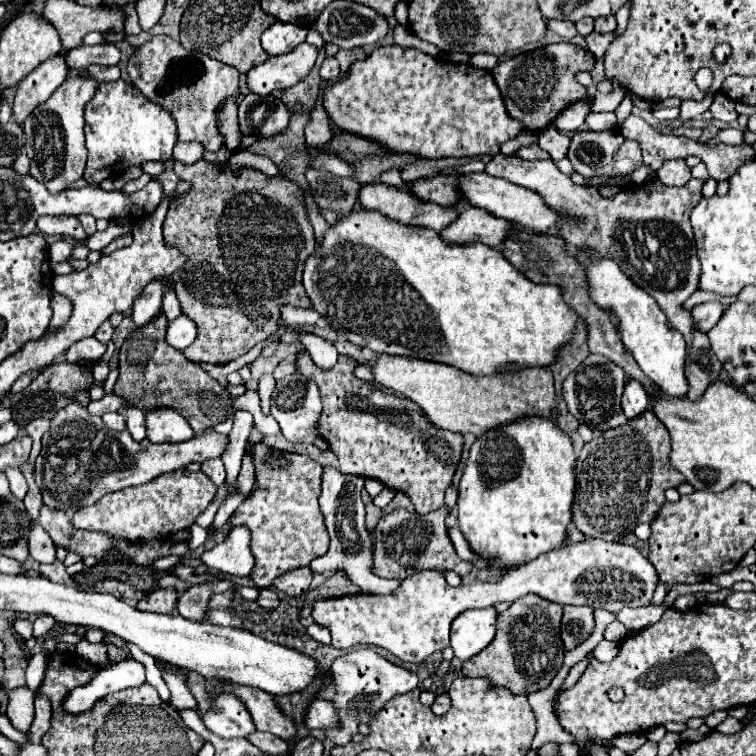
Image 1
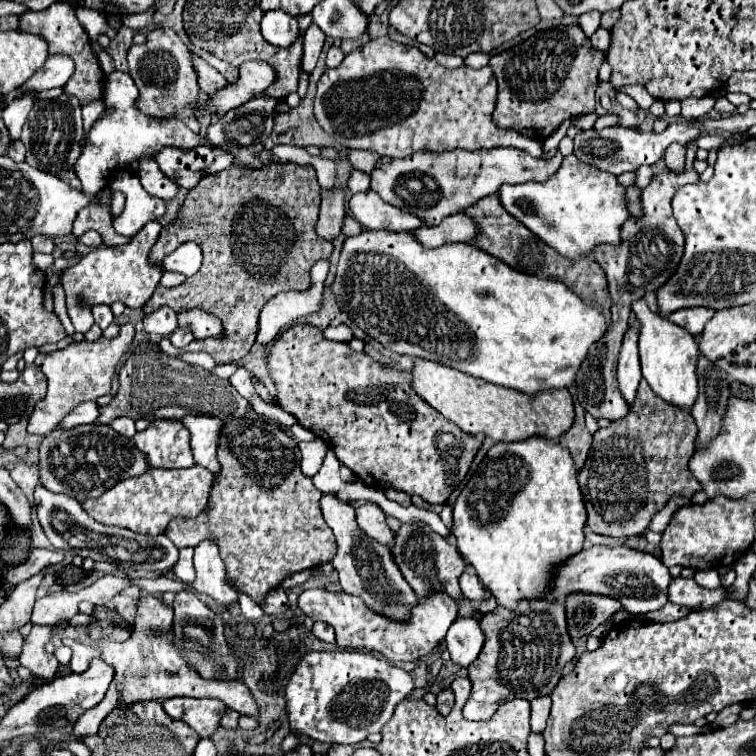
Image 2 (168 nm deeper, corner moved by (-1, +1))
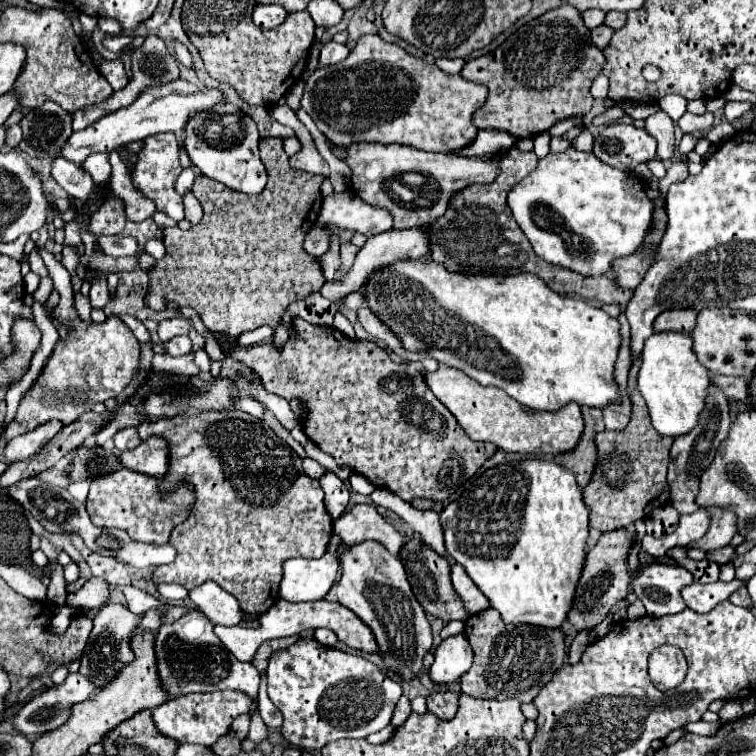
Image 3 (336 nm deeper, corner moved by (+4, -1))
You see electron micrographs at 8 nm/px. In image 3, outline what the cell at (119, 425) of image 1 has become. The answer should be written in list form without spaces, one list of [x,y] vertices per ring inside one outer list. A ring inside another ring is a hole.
[[[136,427],[120,429],[120,431],[114,435],[114,445],[116,445],[116,449],[120,449],[120,451],[134,449],[138,443],[140,443],[140,437],[138,437]]]

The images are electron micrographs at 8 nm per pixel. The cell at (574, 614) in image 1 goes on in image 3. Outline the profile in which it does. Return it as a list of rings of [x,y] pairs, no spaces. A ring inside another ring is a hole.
[[[624,529],[608,531],[608,533],[602,533],[596,547],[586,555],[582,575],[576,585],[574,603],[572,603],[572,609],[568,611],[568,623],[576,631],[582,631],[586,627],[596,627],[610,613],[610,609],[628,595],[630,577],[628,577],[628,569],[626,569],[626,555],[628,555],[628,549],[632,543],[634,543],[632,533],[628,533]]]

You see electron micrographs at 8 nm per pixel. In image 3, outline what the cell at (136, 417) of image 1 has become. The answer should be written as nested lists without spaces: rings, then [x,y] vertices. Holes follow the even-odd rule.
[[[204,411],[204,413],[198,413],[198,415],[180,415],[180,417],[172,417],[172,419],[164,419],[164,421],[156,421],[156,423],[142,423],[137,428],[138,433],[142,439],[158,433],[158,435],[164,435],[168,441],[170,441],[170,469],[168,469],[168,475],[164,477],[164,483],[162,483],[162,489],[170,489],[176,481],[188,481],[196,487],[196,505],[190,513],[190,517],[172,529],[172,535],[170,535],[170,545],[176,547],[178,551],[178,557],[176,561],[168,563],[168,565],[160,565],[154,569],[152,573],[152,579],[154,583],[178,583],[178,585],[184,585],[186,589],[192,589],[196,585],[202,585],[206,579],[212,579],[216,581],[224,591],[228,591],[230,595],[234,595],[242,607],[242,611],[246,613],[256,613],[256,615],[262,615],[266,613],[276,601],[278,601],[278,585],[280,585],[280,577],[282,577],[282,565],[284,561],[292,559],[292,557],[308,557],[308,559],[318,559],[326,553],[328,549],[328,541],[330,541],[330,535],[332,535],[332,519],[328,515],[328,511],[324,509],[324,493],[318,485],[316,479],[308,479],[302,471],[302,459],[298,457],[298,453],[286,445],[262,419],[256,419],[256,417],[250,417],[248,413],[242,413],[242,411]]]

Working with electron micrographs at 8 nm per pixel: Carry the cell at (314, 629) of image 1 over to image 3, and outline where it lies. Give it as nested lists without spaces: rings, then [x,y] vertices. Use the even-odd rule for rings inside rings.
[[[316,629],[316,631],[314,631],[314,639],[316,639],[318,643],[326,645],[326,647],[334,647],[334,645],[338,643],[336,633],[330,631],[330,629]]]

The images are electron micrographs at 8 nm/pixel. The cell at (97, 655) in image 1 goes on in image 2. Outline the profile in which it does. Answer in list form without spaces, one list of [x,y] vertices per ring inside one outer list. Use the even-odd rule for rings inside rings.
[[[147,595],[147,597],[141,597],[139,601],[131,639],[123,643],[99,639],[95,643],[95,649],[101,651],[103,661],[115,669],[115,677],[109,685],[105,699],[97,707],[85,711],[81,719],[73,725],[73,737],[95,735],[103,719],[121,705],[129,705],[137,701],[165,701],[171,697],[213,697],[213,699],[221,699],[227,707],[235,709],[241,715],[257,717],[255,699],[243,681],[229,683],[229,681],[201,679],[197,671],[193,671],[185,663],[185,657],[179,653],[179,649],[175,649],[175,645],[167,637],[167,631],[171,629],[171,621],[173,621],[173,609],[167,607],[161,599]]]

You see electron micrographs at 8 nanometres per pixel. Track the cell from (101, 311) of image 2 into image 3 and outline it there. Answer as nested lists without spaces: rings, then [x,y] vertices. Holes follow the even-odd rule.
[[[100,271],[98,277],[92,281],[92,289],[90,289],[90,303],[94,309],[104,309],[104,305],[110,301],[108,295],[108,285],[106,285],[106,273]]]

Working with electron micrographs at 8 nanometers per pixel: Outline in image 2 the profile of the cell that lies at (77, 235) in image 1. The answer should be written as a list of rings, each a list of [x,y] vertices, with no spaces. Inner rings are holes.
[[[105,187],[103,191],[97,193],[97,203],[89,203],[87,207],[83,207],[79,211],[79,215],[73,223],[75,237],[81,237],[87,229],[95,229],[101,233],[103,243],[109,247],[129,243],[129,237],[123,237],[123,235],[115,233],[115,229],[113,229],[113,217],[109,213],[109,197],[111,197],[111,191]]]

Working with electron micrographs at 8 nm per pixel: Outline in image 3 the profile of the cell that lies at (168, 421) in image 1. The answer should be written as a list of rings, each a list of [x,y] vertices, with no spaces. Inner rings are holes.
[[[152,435],[136,449],[124,451],[120,455],[120,463],[132,471],[162,477],[168,473],[168,441],[160,435]]]

